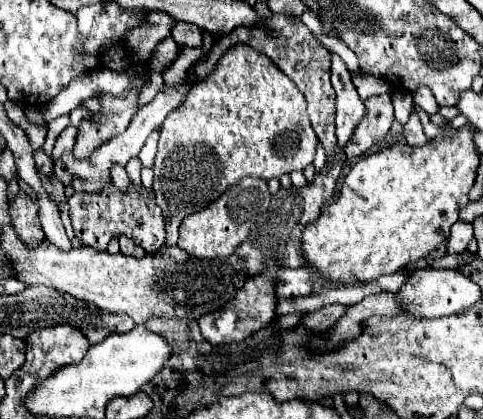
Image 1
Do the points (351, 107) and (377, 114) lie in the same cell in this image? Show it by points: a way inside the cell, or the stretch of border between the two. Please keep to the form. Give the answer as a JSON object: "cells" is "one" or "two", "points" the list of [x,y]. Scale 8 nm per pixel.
{"cells":"two","points":[[342,148],[345,144],[349,143],[356,127],[365,117],[364,100]]}

